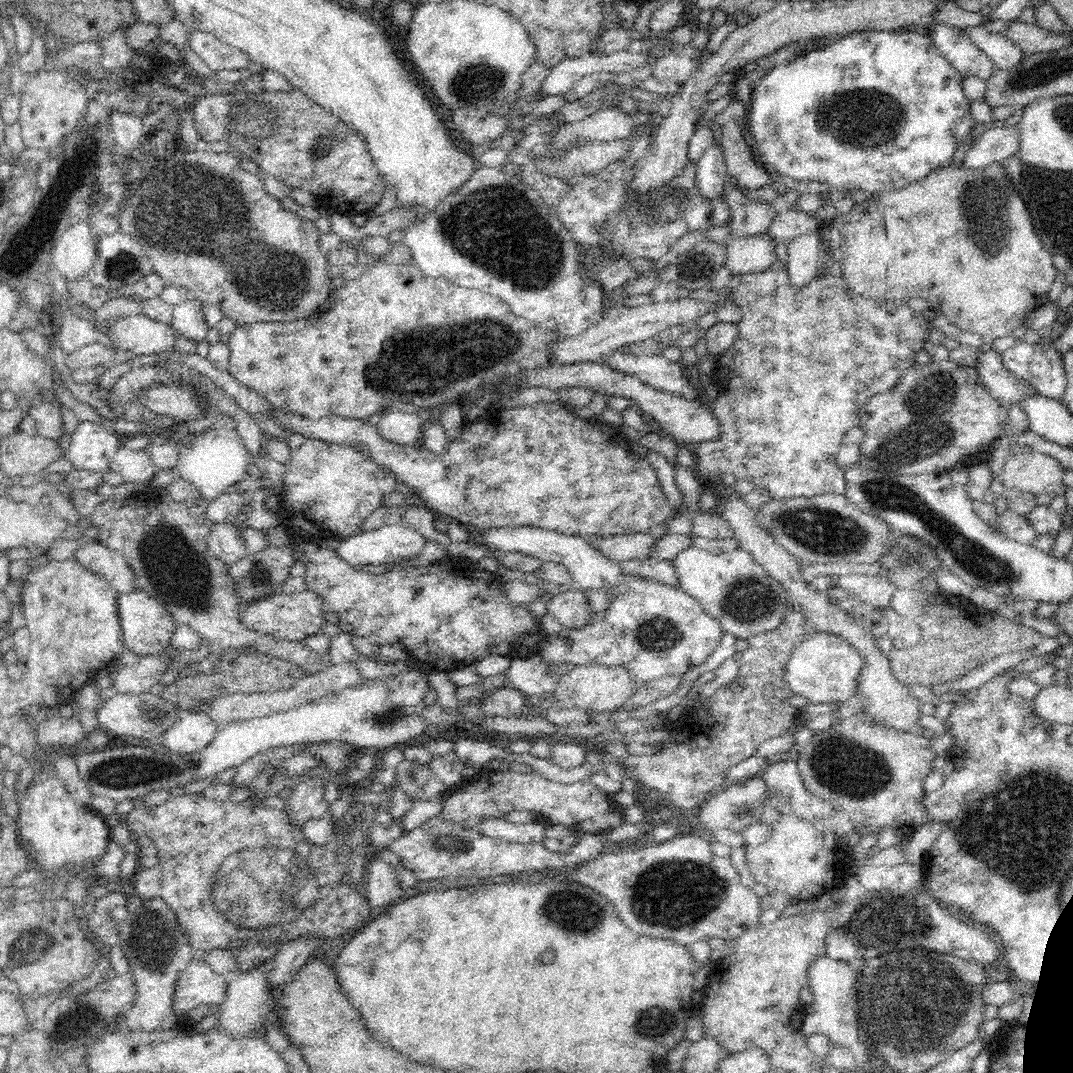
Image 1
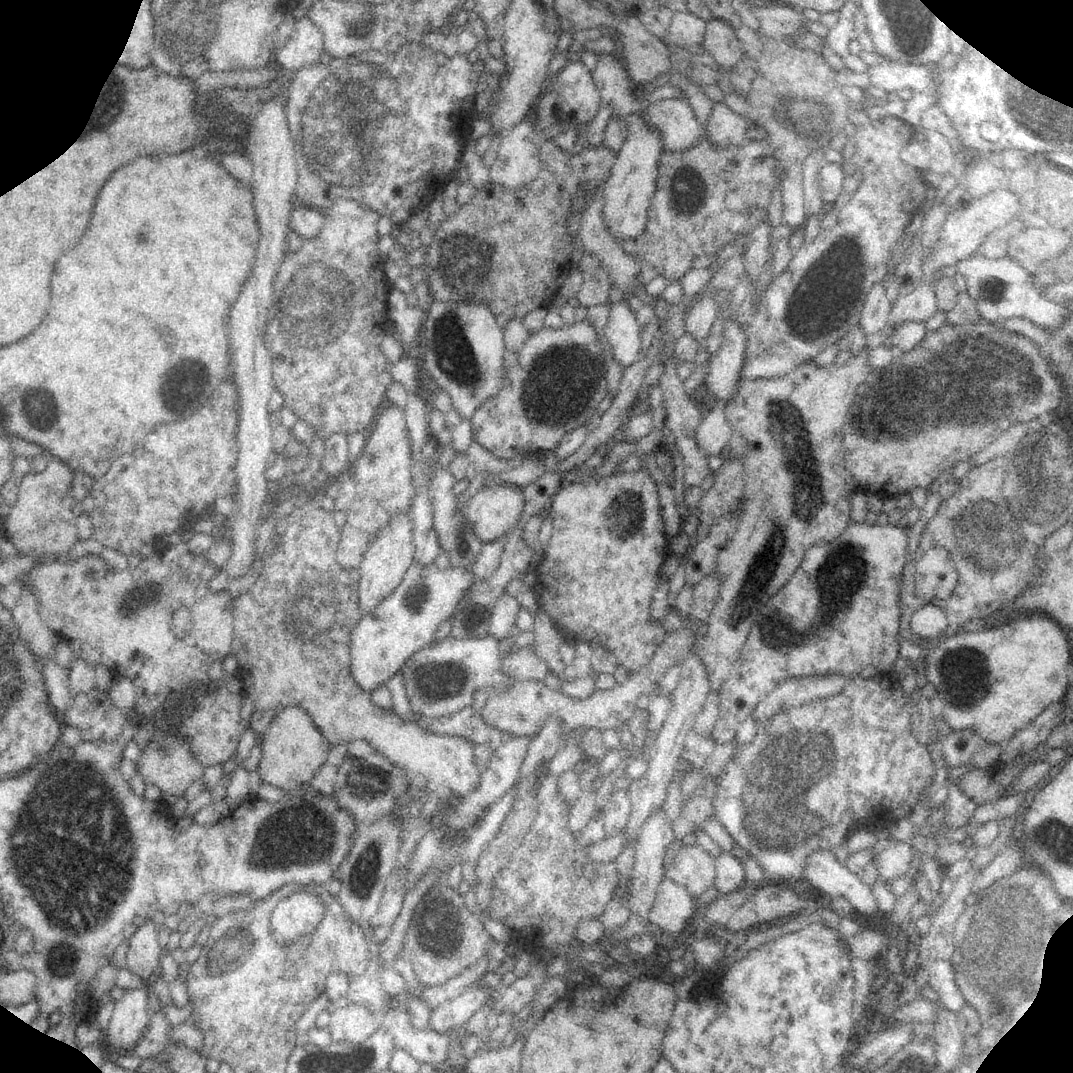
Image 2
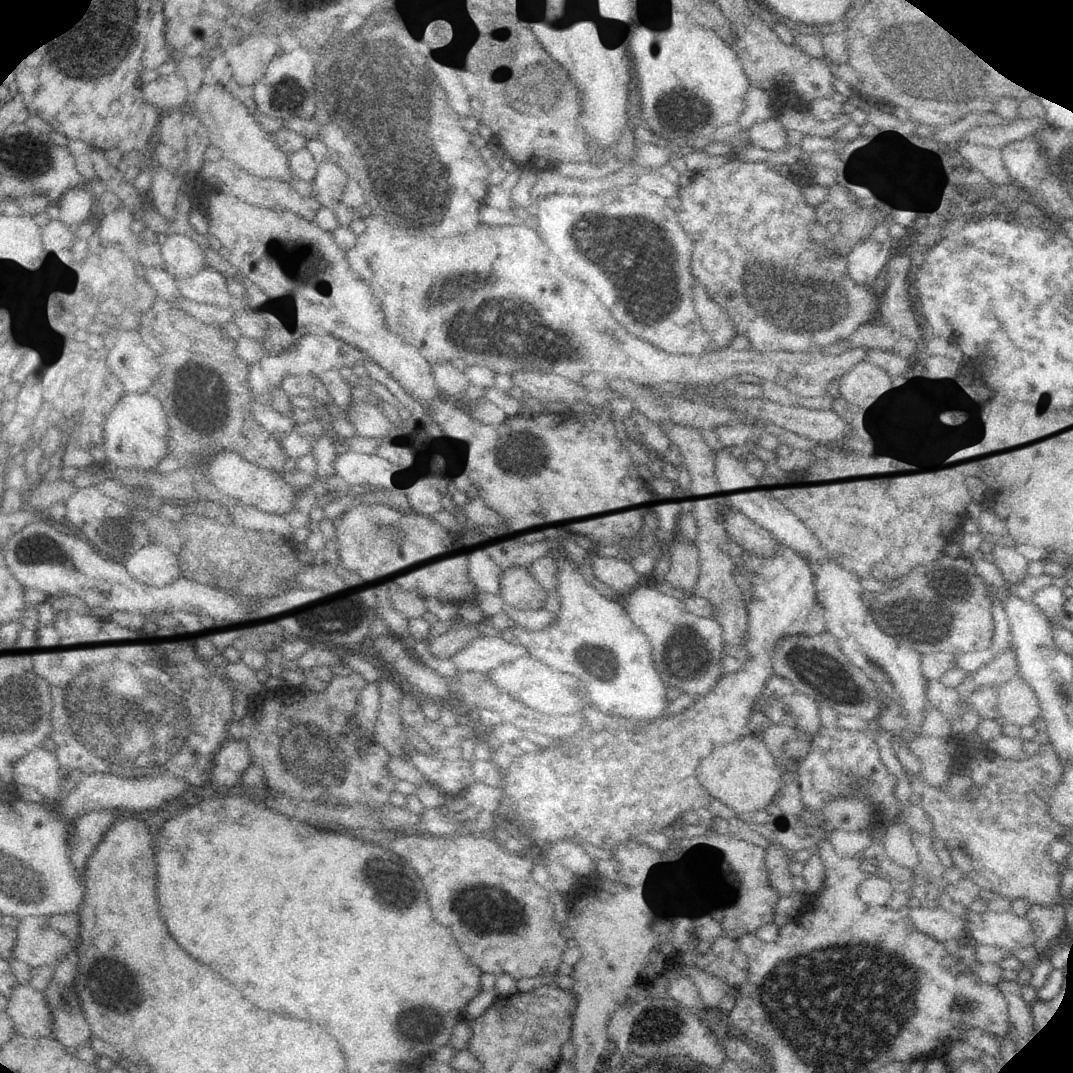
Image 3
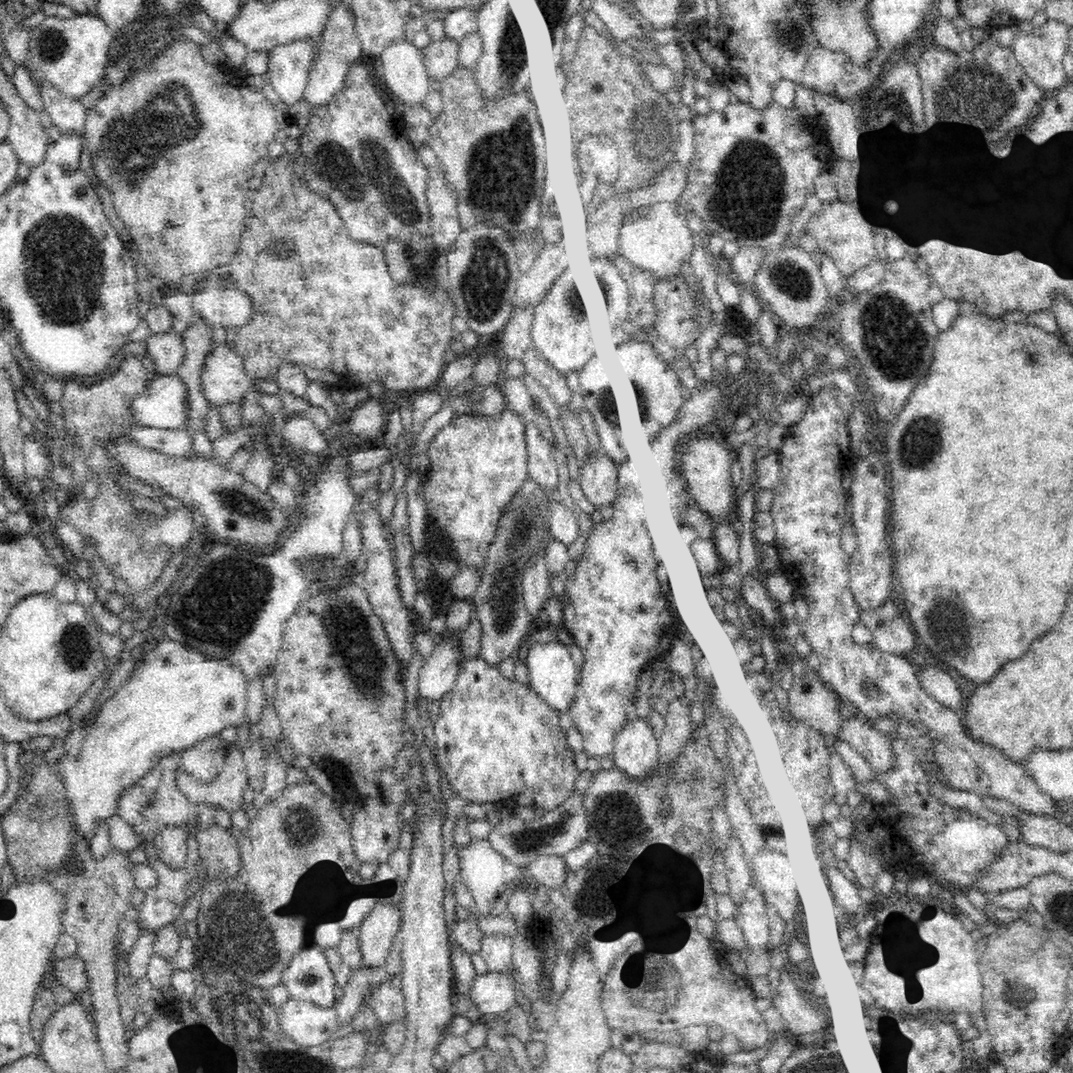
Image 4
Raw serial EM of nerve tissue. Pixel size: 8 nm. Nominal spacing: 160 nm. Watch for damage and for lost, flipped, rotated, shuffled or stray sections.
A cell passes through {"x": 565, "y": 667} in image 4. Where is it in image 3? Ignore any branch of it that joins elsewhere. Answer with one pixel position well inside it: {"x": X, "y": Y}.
{"x": 370, "y": 470}

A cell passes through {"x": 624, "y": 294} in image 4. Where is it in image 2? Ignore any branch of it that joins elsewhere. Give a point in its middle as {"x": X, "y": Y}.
{"x": 441, "y": 678}

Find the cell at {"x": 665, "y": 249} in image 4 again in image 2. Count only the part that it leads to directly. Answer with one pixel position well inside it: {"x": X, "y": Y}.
{"x": 294, "y": 749}

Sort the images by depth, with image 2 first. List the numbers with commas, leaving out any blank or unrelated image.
2, 3, 1, 4

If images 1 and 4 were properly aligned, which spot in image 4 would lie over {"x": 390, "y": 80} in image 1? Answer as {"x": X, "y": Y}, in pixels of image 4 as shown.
{"x": 89, "y": 741}

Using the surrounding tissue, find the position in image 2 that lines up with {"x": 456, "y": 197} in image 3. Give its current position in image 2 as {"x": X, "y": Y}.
{"x": 881, "y": 457}

